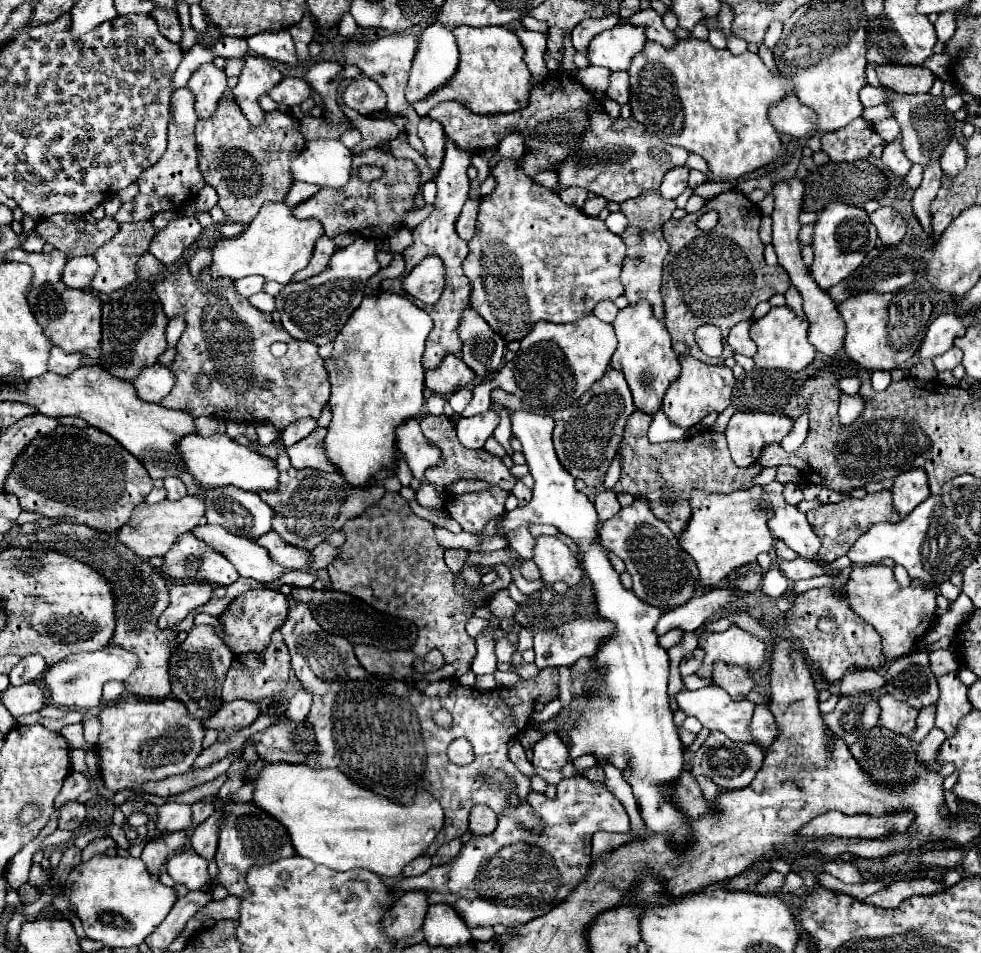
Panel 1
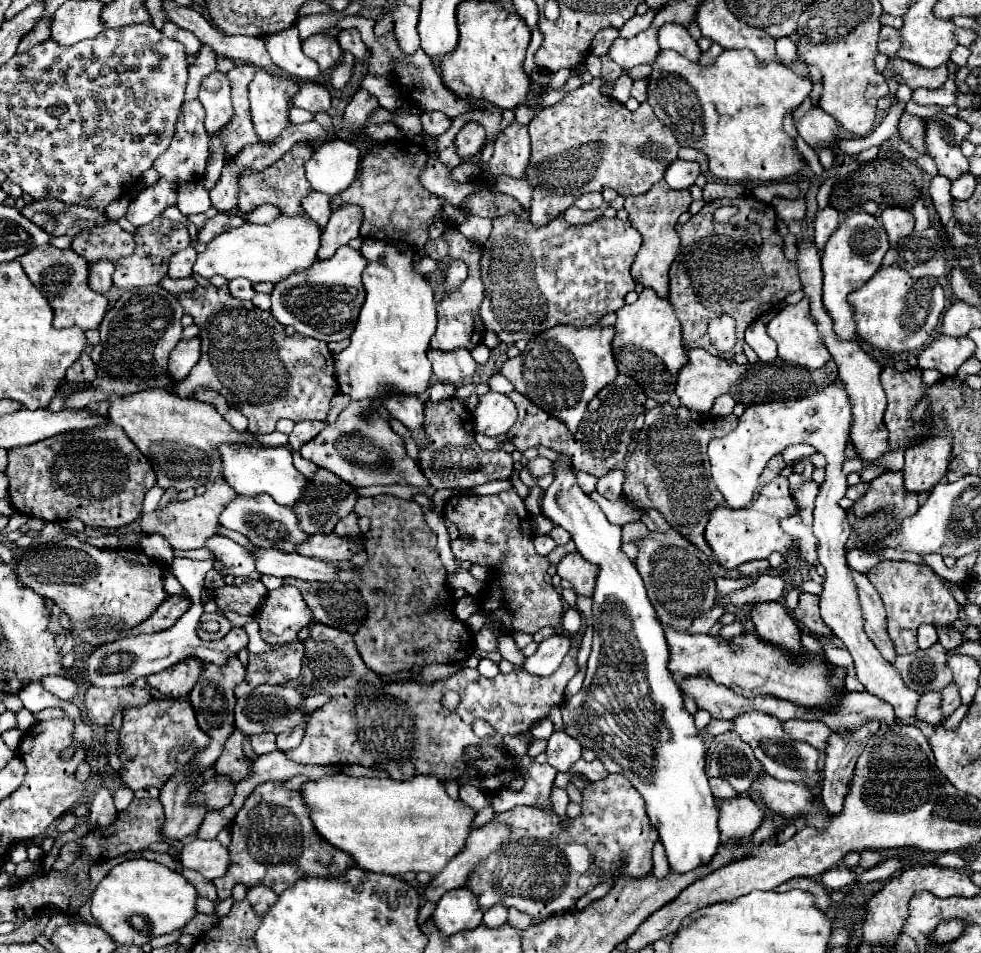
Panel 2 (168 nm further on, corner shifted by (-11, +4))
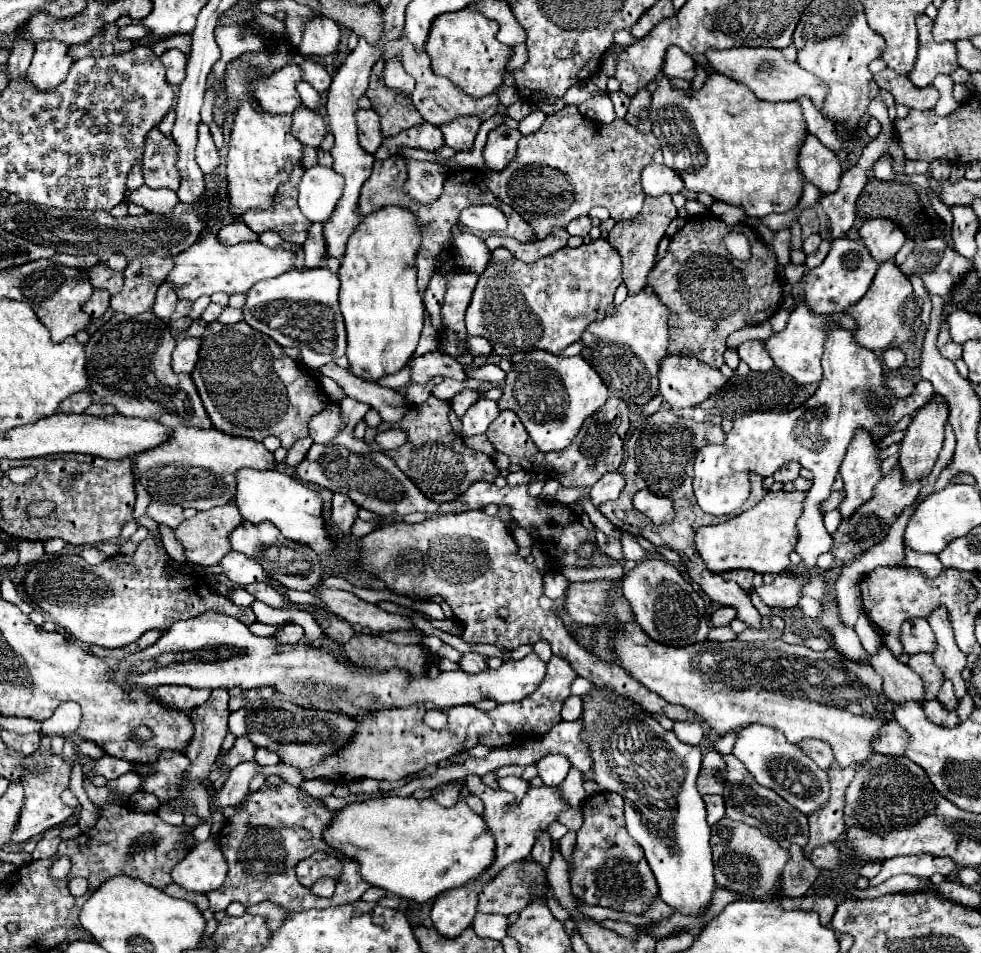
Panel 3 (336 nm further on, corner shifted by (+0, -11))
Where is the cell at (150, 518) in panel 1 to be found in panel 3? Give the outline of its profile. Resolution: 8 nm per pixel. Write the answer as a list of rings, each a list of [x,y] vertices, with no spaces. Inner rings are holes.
[[[230,503],[230,505],[222,505],[222,507],[214,507],[208,511],[198,511],[192,519],[184,519],[176,529],[174,529],[174,537],[180,541],[180,545],[184,547],[184,555],[186,555],[186,563],[194,563],[194,565],[218,565],[220,559],[230,551],[230,543],[228,543],[228,533],[238,527],[242,523],[242,517],[238,513],[238,509]]]

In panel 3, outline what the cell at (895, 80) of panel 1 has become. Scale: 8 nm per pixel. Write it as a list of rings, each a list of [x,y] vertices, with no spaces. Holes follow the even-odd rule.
[[[884,69],[884,71],[876,73],[874,81],[878,83],[878,87],[890,91],[898,105],[906,105],[910,109],[928,111],[928,109],[934,109],[934,105],[938,101],[936,87],[928,85],[924,89],[918,89],[912,85],[912,81],[906,75],[900,75],[892,69]]]

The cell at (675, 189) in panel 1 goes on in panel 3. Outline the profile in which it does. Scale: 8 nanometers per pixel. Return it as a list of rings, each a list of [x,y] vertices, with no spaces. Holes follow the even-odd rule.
[[[650,163],[642,171],[642,187],[644,187],[644,193],[650,197],[676,195],[684,189],[684,181],[680,179],[680,175],[676,175],[676,171],[668,169],[664,165]]]

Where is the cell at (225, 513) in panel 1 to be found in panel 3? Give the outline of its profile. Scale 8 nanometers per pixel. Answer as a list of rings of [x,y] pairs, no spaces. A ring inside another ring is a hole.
[[[244,521],[244,523],[240,523],[240,527],[236,527],[236,531],[232,531],[228,535],[228,539],[230,539],[230,545],[234,551],[256,559],[264,567],[264,571],[268,571],[268,575],[276,577],[290,589],[308,591],[308,587],[316,585],[324,577],[320,557],[310,547],[304,547],[302,543],[296,543],[296,541],[280,535],[280,531],[276,527],[272,527],[272,523],[254,525],[254,523]]]

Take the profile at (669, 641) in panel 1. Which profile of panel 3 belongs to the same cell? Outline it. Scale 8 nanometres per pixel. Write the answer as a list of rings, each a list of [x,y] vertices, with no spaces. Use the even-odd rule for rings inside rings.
[[[720,607],[710,617],[710,623],[712,623],[712,627],[722,627],[722,625],[728,625],[734,619],[734,615],[736,615],[736,609],[732,609],[732,607]]]

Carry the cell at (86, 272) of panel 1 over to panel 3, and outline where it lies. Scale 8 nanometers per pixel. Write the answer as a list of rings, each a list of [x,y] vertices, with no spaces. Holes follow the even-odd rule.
[[[94,289],[92,295],[90,295],[90,299],[82,305],[82,311],[88,313],[92,319],[96,319],[96,317],[102,317],[108,307],[110,307],[110,295],[108,295],[108,291]]]

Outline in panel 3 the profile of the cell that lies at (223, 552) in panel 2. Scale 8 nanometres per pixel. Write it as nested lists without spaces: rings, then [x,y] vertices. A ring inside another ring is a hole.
[[[230,551],[222,559],[222,573],[232,581],[232,583],[256,583],[256,581],[266,581],[268,573],[262,571],[262,565],[256,563],[256,559],[250,559],[246,555],[240,555],[236,551]]]

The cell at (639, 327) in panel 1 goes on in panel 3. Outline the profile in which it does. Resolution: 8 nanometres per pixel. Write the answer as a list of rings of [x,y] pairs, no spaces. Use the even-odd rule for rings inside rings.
[[[644,289],[640,293],[628,295],[622,305],[618,305],[616,317],[606,317],[604,321],[590,323],[582,335],[584,351],[582,357],[596,369],[596,373],[606,383],[610,395],[620,397],[632,405],[646,405],[658,395],[658,373],[660,361],[668,355],[668,307],[660,299]]]

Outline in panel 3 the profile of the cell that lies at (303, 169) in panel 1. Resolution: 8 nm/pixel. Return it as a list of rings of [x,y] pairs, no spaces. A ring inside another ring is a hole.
[[[314,165],[304,171],[300,181],[298,207],[310,219],[326,223],[334,211],[336,201],[342,195],[344,177],[338,175],[332,167]]]

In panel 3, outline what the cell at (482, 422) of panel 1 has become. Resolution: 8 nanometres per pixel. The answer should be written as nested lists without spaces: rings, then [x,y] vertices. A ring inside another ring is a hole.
[[[480,397],[462,417],[462,435],[474,437],[486,433],[486,429],[492,425],[492,421],[500,415],[498,403],[490,401],[486,397]]]

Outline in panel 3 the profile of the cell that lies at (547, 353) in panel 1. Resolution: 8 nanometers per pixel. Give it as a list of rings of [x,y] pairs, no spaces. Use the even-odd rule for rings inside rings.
[[[530,351],[522,361],[514,363],[510,373],[506,375],[498,405],[500,409],[514,411],[524,423],[526,431],[530,433],[532,441],[538,445],[538,449],[548,453],[566,449],[580,431],[584,419],[590,417],[594,411],[598,411],[606,403],[606,399],[608,399],[608,389],[604,381],[598,377],[598,373],[588,365],[588,361],[582,355],[562,357],[562,355],[548,355],[548,351]]]

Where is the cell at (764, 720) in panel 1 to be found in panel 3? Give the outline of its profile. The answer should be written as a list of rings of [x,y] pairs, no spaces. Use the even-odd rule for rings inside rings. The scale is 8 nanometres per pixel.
[[[802,739],[800,743],[800,749],[812,759],[818,763],[820,769],[830,769],[832,763],[834,763],[834,757],[832,757],[832,749],[830,745],[826,745],[824,741],[816,741],[816,739]]]

